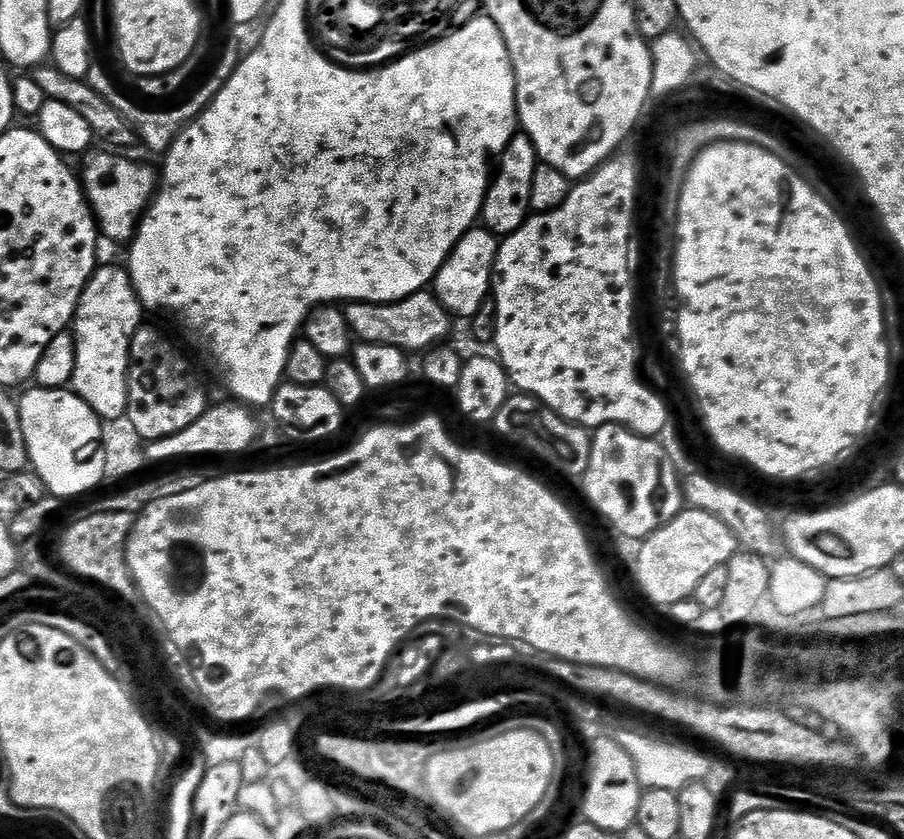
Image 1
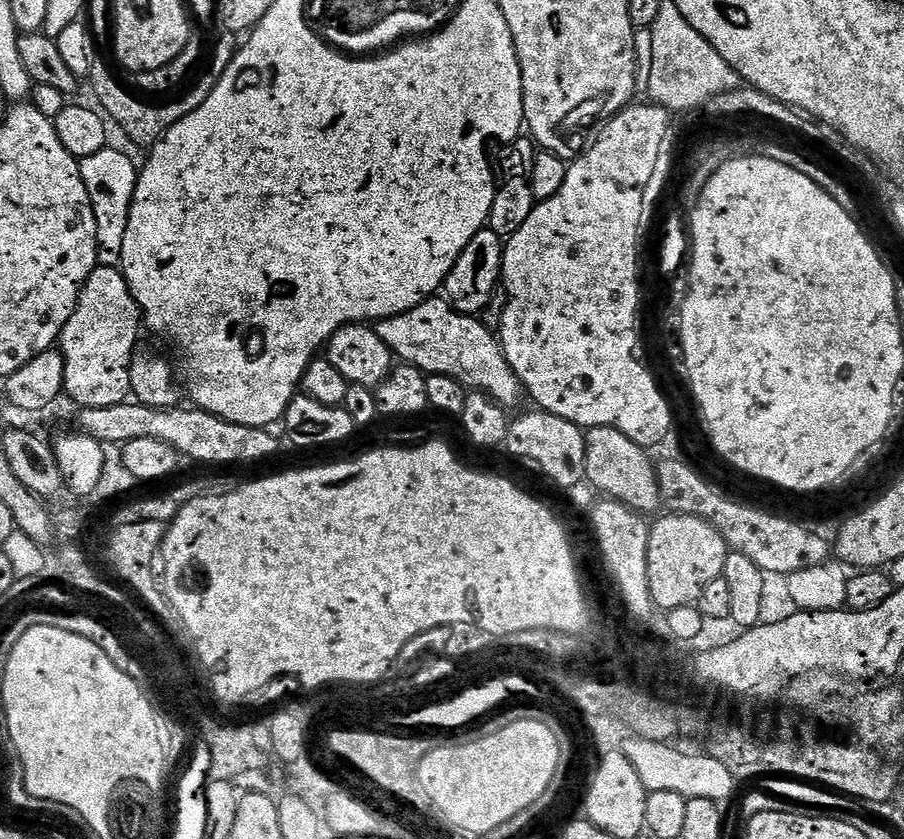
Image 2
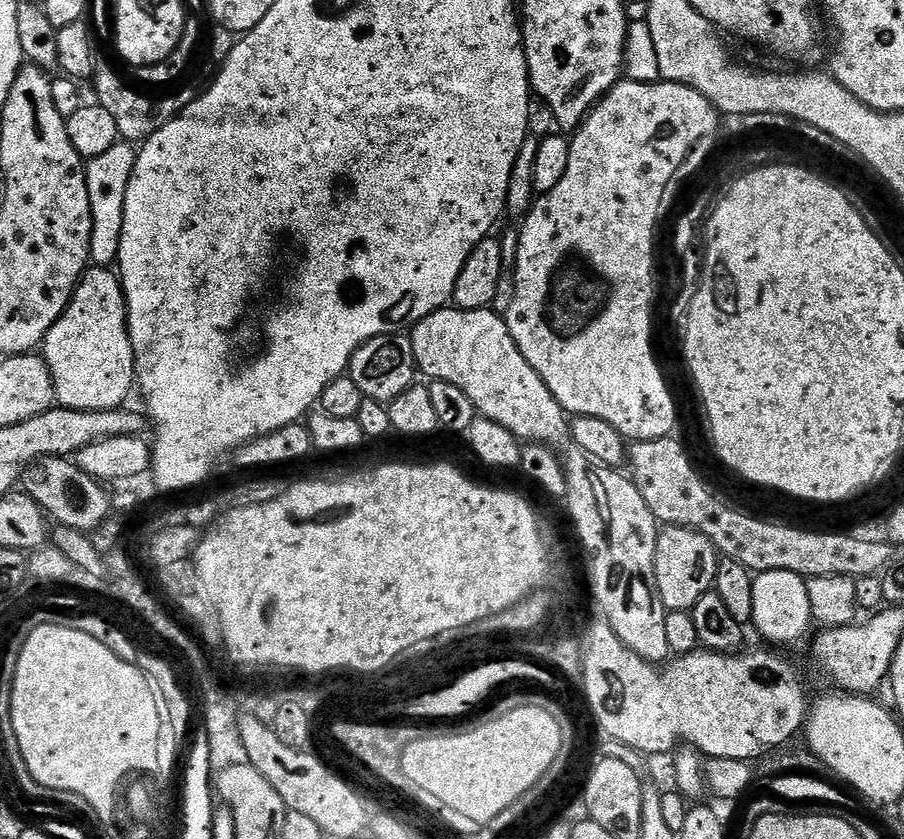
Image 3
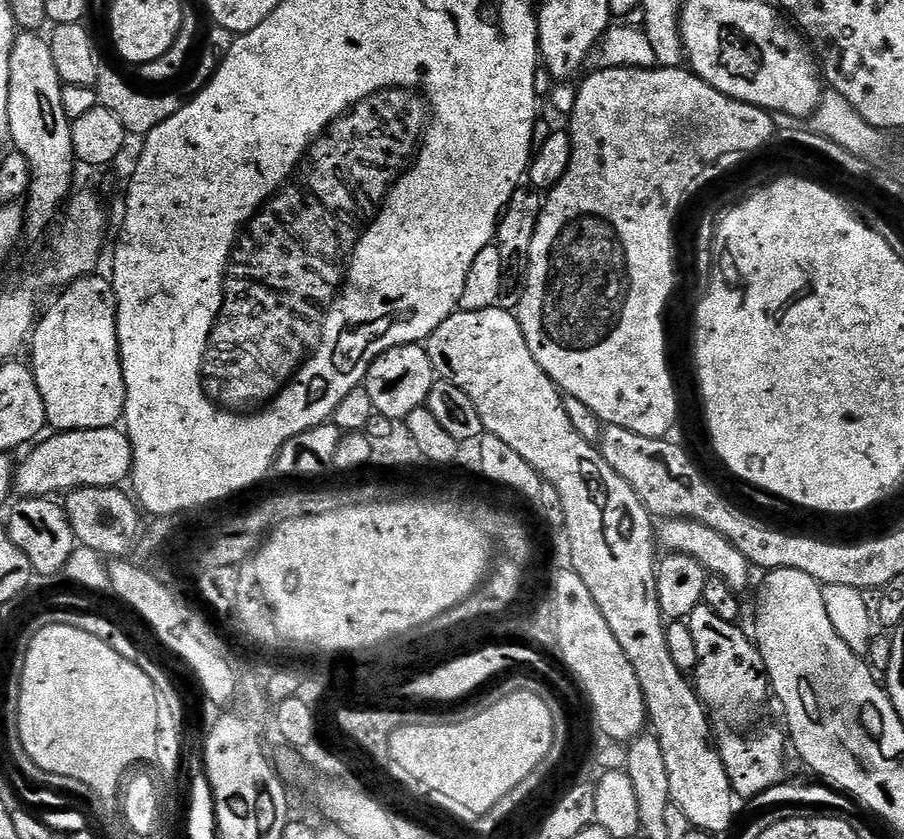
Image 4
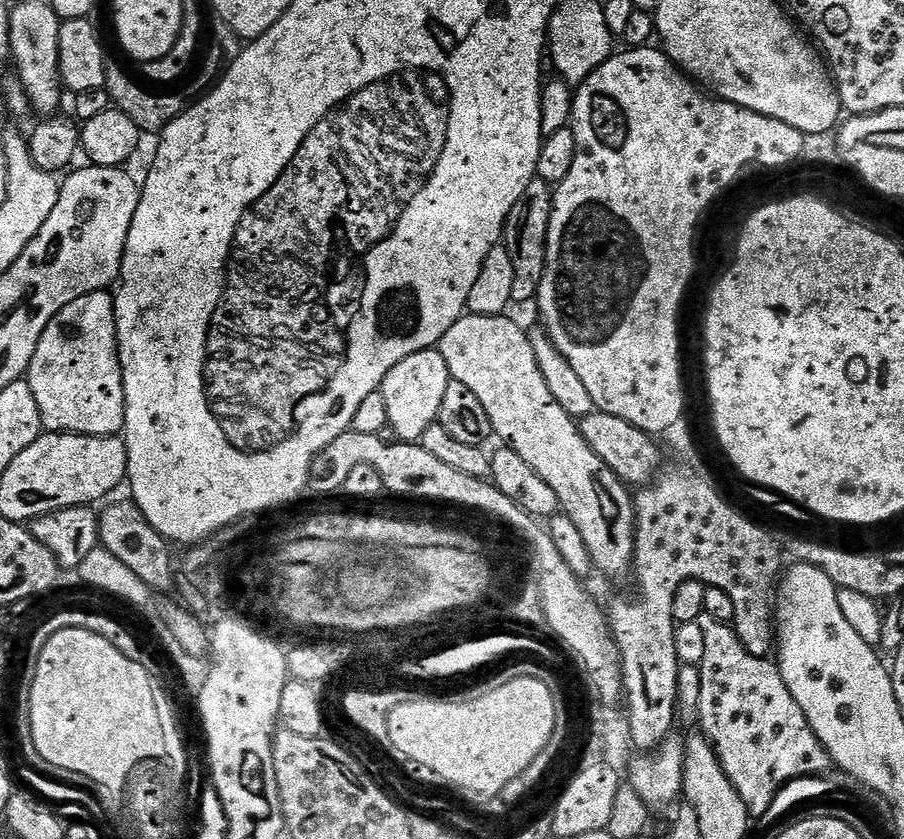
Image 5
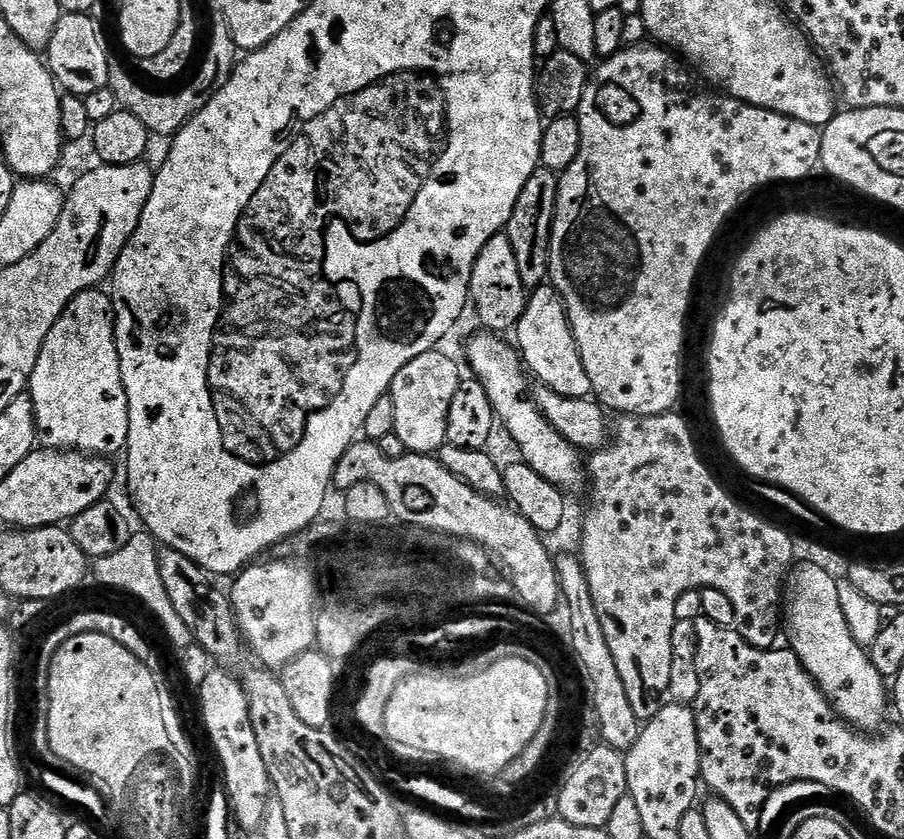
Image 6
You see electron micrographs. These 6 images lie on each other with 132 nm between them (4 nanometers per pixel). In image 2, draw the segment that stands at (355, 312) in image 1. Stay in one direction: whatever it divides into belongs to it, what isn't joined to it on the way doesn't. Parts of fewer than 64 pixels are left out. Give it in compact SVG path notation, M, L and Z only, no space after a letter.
M447 299L422 302L414 306L414 310L406 310L406 314L379 321L375 330L393 357L420 368L425 374L449 376L465 388L485 392L505 406L518 403L522 397L520 380L510 362L506 362L497 333L487 328L483 319L457 312Z

